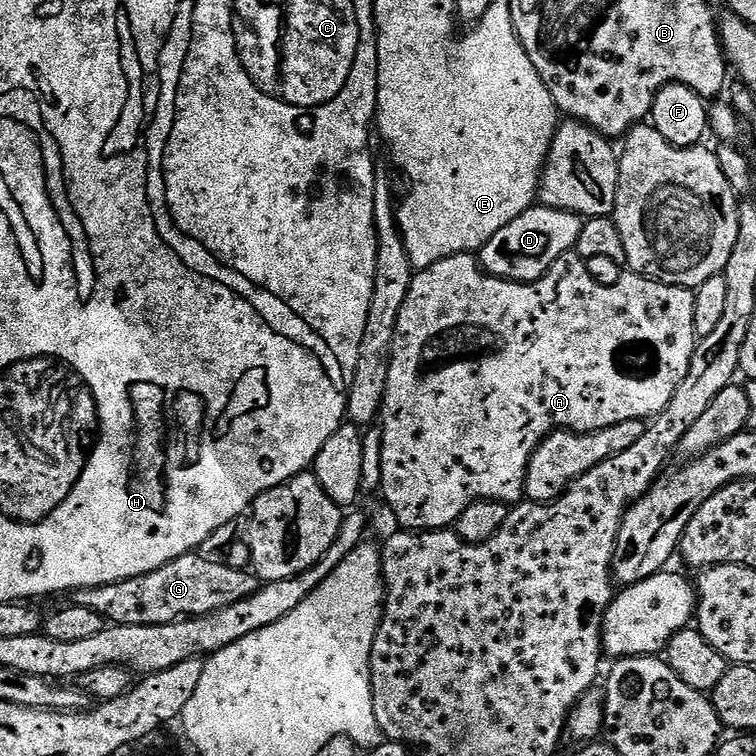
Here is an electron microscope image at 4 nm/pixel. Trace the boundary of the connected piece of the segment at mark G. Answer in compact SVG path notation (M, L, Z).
M189 554L138 578L126 578L97 588L81 588L71 593L70 600L78 606L86 606L86 610L94 610L112 624L154 626L173 624L176 620L205 616L226 606L234 606L234 602L250 598L257 587L257 577L251 571L206 562L206 558L199 554Z

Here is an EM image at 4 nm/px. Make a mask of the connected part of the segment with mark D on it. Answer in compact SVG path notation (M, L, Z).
M533 206L527 208L514 222L510 222L486 246L481 248L478 259L485 272L503 280L513 280L519 284L529 284L542 278L567 252L573 251L578 242L578 234L582 234L584 220L575 212L567 212L561 208Z

